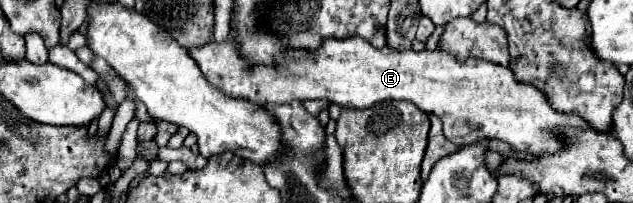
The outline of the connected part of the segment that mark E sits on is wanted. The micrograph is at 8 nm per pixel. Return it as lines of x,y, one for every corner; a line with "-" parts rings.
359,36
347,40
323,40
323,48
311,52
307,60
293,60
283,68
243,68
231,40
221,44
209,42
191,48
189,54
197,60
205,78
231,98
245,98
255,104
291,104
295,100
329,100
341,108
371,108
383,100
407,100
419,110
437,114
443,122
443,134
457,146
471,144
479,138
495,138
511,144
515,150
525,150
535,156
551,156
565,148
561,130
569,124
589,130
591,126
581,116
557,112
539,88
531,88
515,80
511,68
487,62
459,62
451,54
439,50
391,50
373,48

